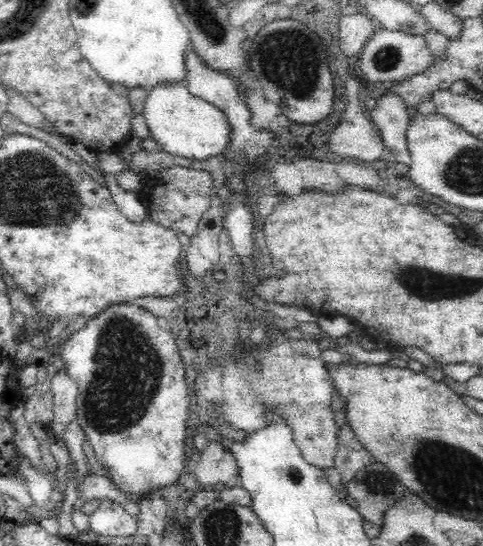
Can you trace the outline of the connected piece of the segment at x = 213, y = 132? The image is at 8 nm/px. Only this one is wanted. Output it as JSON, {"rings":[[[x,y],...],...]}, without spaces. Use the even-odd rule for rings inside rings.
{"rings":[[[186,81],[179,85],[157,85],[151,89],[145,99],[142,116],[149,129],[149,136],[159,144],[159,149],[189,161],[205,161],[215,157],[221,154],[230,141],[230,125],[225,113],[194,97]]]}

